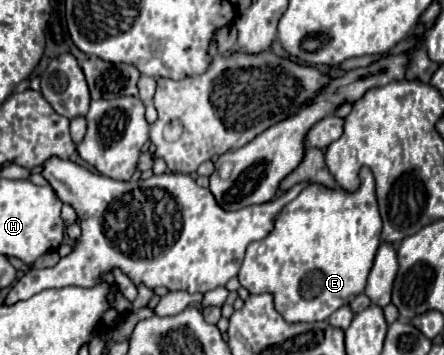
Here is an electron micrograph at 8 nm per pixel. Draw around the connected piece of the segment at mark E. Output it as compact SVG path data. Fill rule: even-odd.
M366 166L360 174L362 184L354 192L322 184L304 188L298 198L280 210L274 230L264 240L252 242L246 250L238 274L240 284L250 294L274 294L274 306L286 322L326 320L344 304L350 304L358 314L372 304L360 292L364 292L374 264L382 220L376 204L374 176Z

